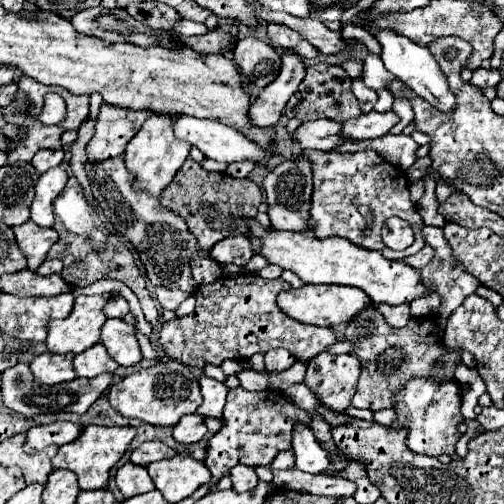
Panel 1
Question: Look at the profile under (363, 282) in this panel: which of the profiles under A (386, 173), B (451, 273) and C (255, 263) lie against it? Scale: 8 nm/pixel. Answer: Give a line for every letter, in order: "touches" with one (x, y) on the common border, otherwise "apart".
A: touches (355, 244)
B: touches (422, 282)
C: touches (263, 257)

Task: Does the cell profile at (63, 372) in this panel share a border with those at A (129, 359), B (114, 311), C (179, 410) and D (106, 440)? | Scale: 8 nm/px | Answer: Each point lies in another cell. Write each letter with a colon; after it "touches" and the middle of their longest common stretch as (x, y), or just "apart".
A: apart
B: apart
C: apart
D: apart

